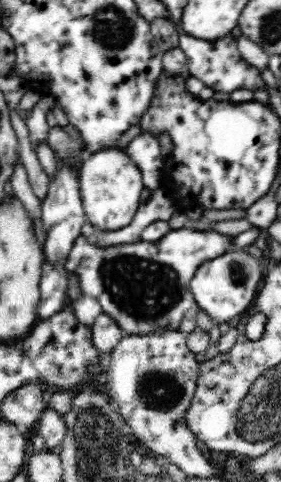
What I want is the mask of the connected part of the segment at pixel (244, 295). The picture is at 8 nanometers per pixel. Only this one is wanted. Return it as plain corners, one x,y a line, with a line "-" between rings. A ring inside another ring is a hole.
231,251
214,260
204,261
194,273
189,286
199,309
208,313
214,322
219,325
230,321
235,323
254,301
254,297
257,295
256,289
264,274
259,259
254,259
249,253

